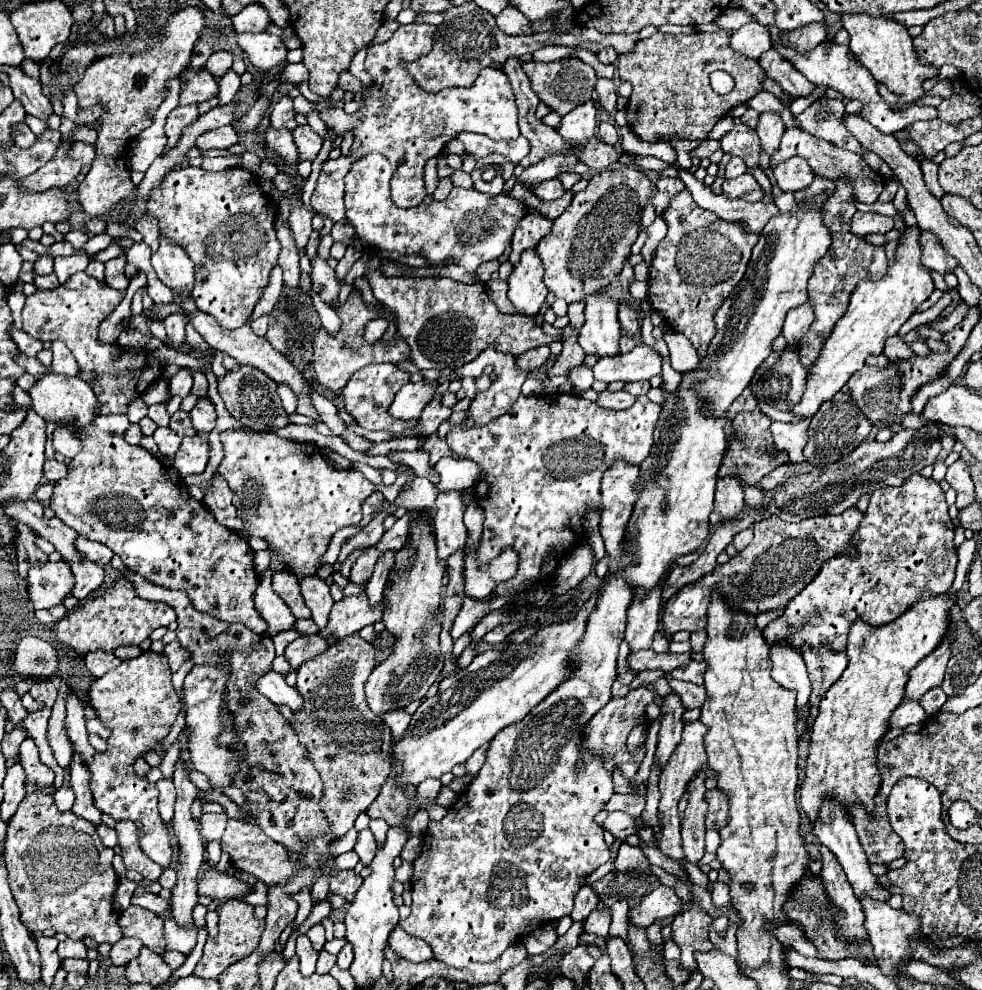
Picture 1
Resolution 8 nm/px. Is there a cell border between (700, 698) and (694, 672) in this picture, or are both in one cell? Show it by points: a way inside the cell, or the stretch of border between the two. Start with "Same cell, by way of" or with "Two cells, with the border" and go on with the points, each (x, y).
Two cells, with the border (667, 677), (680, 679), (681, 681), (688, 681), (694, 683), (695, 685), (703, 685)

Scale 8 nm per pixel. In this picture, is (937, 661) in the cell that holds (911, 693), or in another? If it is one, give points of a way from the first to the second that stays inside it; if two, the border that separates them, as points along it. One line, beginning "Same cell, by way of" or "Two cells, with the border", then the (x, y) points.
Same cell, by way of (929, 680)

